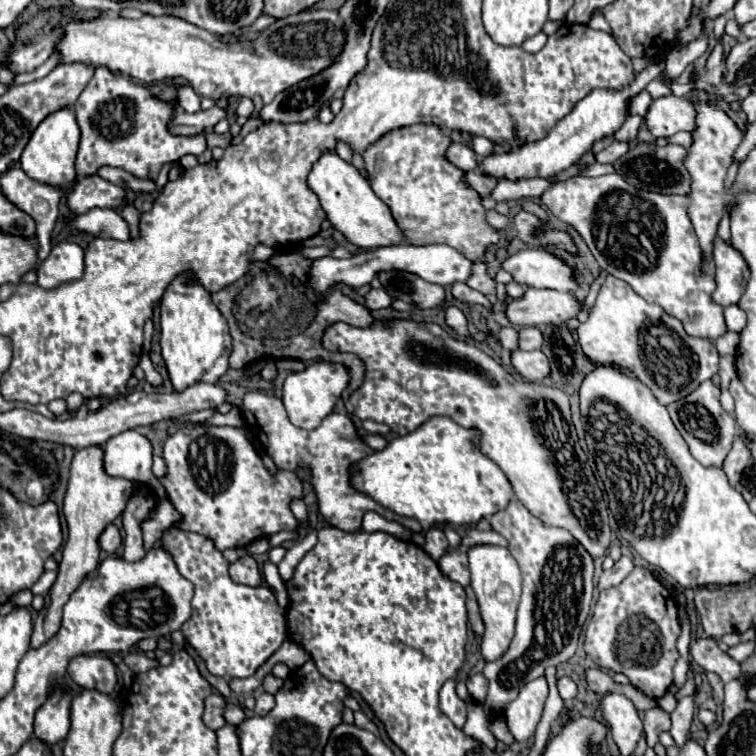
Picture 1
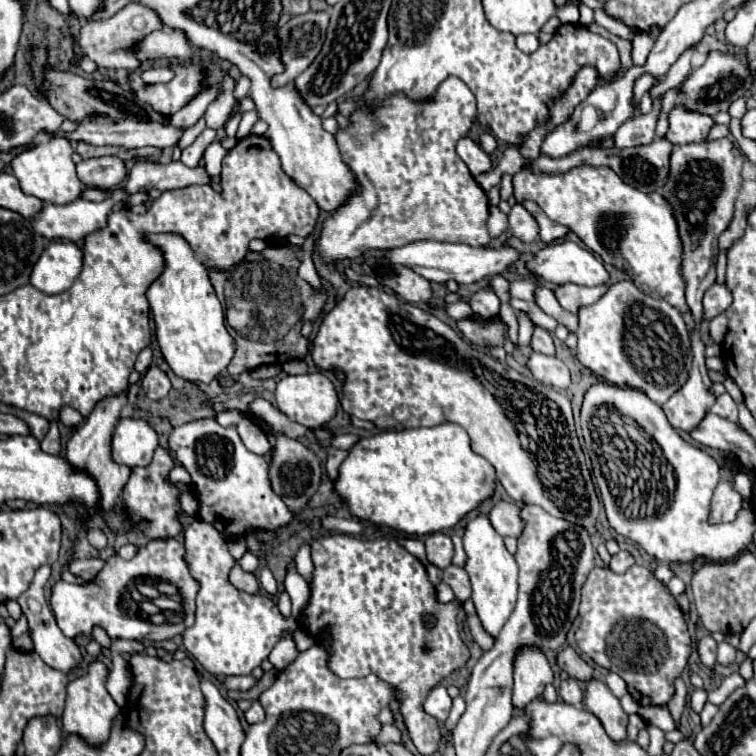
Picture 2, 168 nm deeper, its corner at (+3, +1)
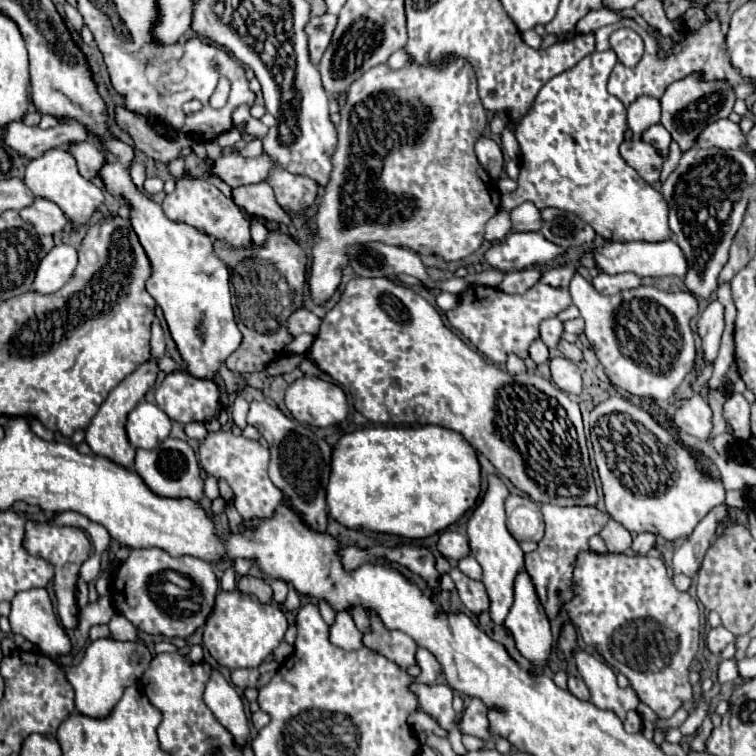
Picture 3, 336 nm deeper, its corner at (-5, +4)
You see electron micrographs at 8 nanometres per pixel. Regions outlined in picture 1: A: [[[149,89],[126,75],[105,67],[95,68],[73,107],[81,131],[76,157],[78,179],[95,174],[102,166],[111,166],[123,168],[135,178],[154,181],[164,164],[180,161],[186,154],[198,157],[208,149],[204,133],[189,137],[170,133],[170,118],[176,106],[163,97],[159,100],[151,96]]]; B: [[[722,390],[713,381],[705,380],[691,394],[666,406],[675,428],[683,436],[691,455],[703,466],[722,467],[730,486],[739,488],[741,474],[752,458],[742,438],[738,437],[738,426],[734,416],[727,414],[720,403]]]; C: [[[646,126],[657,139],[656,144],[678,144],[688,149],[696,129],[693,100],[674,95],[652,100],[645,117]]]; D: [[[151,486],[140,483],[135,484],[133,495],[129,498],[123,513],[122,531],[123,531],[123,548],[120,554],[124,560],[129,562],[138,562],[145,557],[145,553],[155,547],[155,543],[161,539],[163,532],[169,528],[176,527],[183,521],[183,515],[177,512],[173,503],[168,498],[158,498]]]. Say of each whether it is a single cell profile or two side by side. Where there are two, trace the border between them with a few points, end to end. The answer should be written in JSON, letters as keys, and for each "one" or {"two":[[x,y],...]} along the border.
{"A":"one","B":{"two":[[737,436],[732,441],[722,466]]},"C":{"two":[[692,133],[682,130],[677,131],[673,135],[657,139]]},"D":{"two":[[158,498],[154,509],[141,525],[142,546],[146,551]]}}

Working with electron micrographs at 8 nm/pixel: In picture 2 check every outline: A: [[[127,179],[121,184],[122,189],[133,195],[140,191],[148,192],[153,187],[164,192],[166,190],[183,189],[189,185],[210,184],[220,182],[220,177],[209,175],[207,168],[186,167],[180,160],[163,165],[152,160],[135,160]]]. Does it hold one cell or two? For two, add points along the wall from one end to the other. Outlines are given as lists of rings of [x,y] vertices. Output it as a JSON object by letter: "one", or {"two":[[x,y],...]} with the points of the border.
{"A":"one"}

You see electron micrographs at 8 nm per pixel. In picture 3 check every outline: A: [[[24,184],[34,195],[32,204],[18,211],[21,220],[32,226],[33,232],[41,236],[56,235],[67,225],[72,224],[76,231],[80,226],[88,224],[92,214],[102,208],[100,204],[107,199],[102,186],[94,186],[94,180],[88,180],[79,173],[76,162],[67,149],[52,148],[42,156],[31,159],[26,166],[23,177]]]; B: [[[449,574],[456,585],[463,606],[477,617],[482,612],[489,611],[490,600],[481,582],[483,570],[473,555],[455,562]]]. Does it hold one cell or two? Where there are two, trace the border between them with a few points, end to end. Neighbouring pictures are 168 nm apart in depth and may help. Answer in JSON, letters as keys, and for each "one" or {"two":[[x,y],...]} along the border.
{"A":{"two":[[35,197],[50,199],[68,221]]},"B":{"two":[[455,564],[466,575],[480,581]]}}

